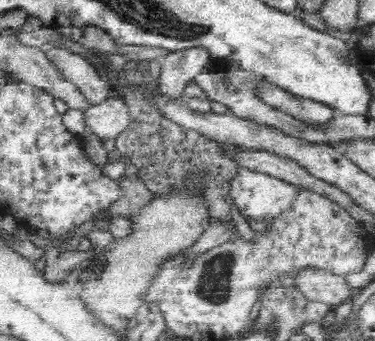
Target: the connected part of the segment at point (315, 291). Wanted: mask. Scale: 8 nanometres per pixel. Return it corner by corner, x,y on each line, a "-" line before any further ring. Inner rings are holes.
302,269
298,277
294,277
294,285
310,301
318,301
331,309
344,303
352,288
346,283
345,277
338,277
319,269

